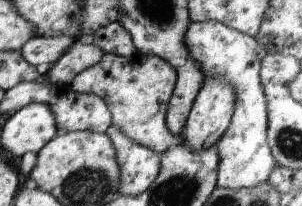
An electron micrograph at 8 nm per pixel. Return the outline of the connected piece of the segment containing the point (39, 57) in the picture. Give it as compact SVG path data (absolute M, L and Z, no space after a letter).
M59 35L54 37L36 36L30 38L22 46L22 57L35 68L45 70L60 59L68 50L71 50L76 41L76 37L69 35Z

